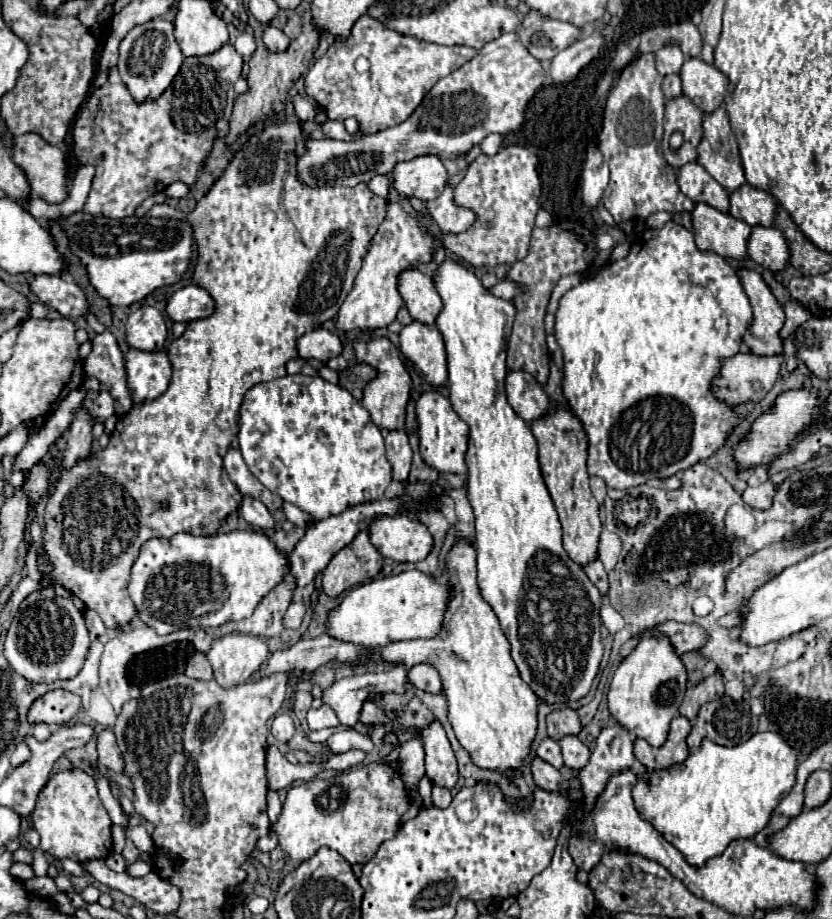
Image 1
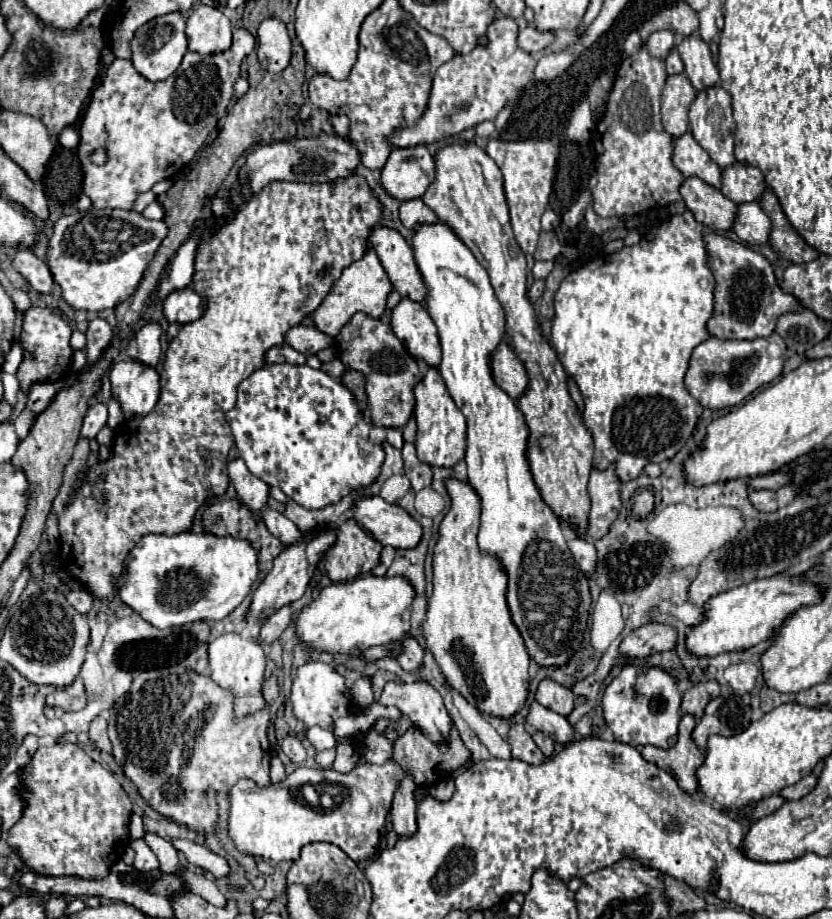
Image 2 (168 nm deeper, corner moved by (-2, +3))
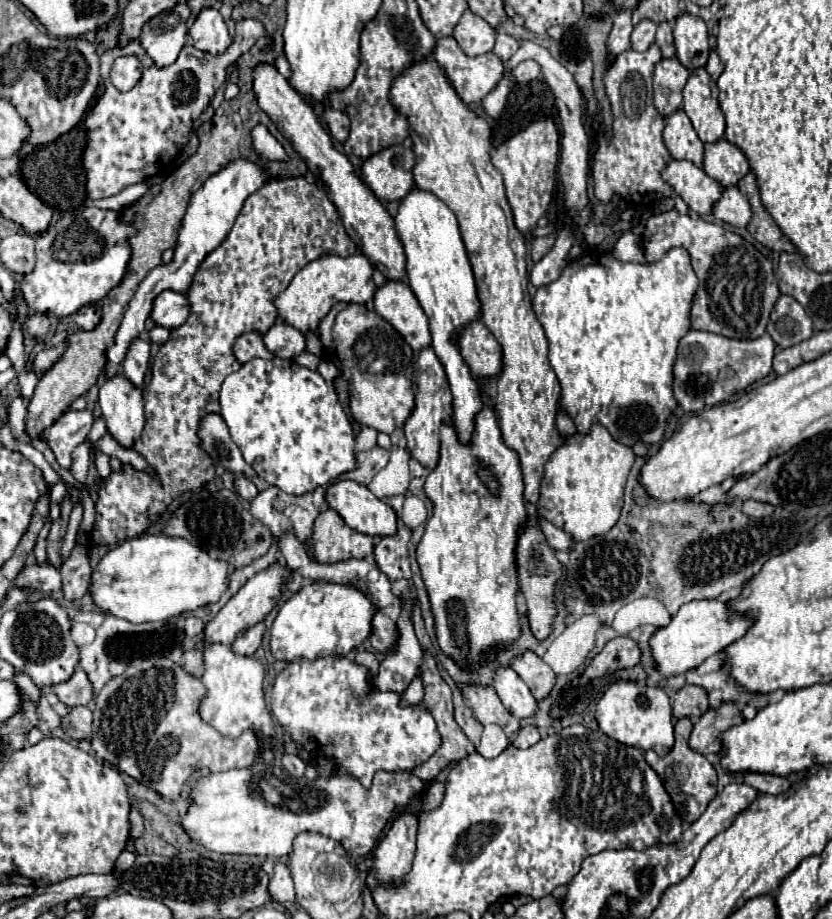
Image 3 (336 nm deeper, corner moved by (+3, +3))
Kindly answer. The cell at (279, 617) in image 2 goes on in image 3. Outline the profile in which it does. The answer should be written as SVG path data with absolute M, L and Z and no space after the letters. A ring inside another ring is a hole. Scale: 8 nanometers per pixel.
M261 621L261 623L257 623L255 627L247 629L241 637L235 639L233 651L235 651L235 653L241 653L241 655L253 655L253 653L261 647L263 633L265 633L265 623Z

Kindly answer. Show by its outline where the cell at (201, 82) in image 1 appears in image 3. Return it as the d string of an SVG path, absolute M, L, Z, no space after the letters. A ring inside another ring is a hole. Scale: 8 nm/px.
M237 21L233 43L225 53L211 55L195 49L193 45L185 45L177 61L165 69L157 69L153 61L145 57L139 41L133 41L133 45L127 45L125 49L115 47L105 51L101 55L101 77L107 89L85 117L87 147L83 153L83 167L87 177L87 197L113 197L129 185L165 173L173 165L179 151L189 143L193 123L201 117L215 93L223 87L229 65L247 53L261 35L265 35L265 31L259 21ZM125 55L133 55L141 61L143 75L131 91L121 93L109 83L109 71L113 61Z

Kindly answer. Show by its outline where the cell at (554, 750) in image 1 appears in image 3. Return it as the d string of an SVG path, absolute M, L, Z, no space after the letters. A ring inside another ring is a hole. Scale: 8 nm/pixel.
M527 725L527 727L523 727L523 729L519 731L519 735L517 735L517 739L513 741L513 745L515 745L515 747L519 747L519 749L527 749L527 747L535 745L539 739L541 739L541 737L539 737L537 727Z

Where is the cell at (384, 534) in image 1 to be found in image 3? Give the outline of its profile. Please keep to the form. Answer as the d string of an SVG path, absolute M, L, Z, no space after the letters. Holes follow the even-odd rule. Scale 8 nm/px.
M337 481L327 489L325 499L329 507L359 533L371 537L397 533L397 515L393 507L377 499L365 485L357 485L355 481Z

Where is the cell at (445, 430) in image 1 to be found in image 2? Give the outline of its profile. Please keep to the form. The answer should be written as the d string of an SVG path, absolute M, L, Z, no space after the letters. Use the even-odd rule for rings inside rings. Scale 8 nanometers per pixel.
M430 367L422 379L422 385L416 385L416 409L414 419L418 425L416 431L416 453L418 459L432 467L454 467L460 459L464 459L466 451L466 419L462 411L456 407L450 397L440 373L436 367Z

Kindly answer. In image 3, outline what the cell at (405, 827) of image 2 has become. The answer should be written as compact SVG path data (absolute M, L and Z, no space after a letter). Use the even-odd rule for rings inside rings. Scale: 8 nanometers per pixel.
M401 813L393 819L387 835L375 849L375 875L379 881L399 881L413 863L415 857L417 817L413 813Z

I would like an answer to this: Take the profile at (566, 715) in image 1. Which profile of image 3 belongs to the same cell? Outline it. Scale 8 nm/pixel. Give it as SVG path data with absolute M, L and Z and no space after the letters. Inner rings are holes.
M527 651L521 659L515 659L513 669L527 683L537 701L543 701L555 687L555 673L531 651Z

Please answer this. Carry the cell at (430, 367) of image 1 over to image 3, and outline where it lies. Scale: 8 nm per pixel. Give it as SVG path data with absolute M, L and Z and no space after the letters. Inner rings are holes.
M387 281L381 289L377 289L373 303L375 311L401 333L415 353L431 345L429 319L405 283Z

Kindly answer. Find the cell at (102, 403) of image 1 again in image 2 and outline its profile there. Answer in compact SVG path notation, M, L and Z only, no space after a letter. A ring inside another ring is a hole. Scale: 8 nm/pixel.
M104 403L92 405L88 409L88 413L86 413L86 417L84 417L84 423L82 423L82 429L80 429L80 437L94 439L96 433L106 425L106 419L108 419L106 405Z

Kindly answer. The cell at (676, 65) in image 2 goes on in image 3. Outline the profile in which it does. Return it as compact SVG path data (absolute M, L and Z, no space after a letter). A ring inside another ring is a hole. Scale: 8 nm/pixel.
M669 23L659 25L655 43L663 51L663 59L673 59L675 57L675 45L673 45L673 35L671 35L671 25Z

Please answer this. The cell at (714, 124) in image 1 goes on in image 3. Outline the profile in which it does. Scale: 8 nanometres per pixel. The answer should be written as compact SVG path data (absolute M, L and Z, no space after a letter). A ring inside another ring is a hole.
M695 69L683 89L683 111L703 143L719 143L725 133L725 115L719 107L719 87L705 69Z

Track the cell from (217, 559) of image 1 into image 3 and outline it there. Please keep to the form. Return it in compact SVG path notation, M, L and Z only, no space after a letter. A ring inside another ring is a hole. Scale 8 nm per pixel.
M141 535L113 547L95 567L89 593L105 613L131 623L167 621L217 603L229 587L233 567L223 559L211 559L203 549L185 539L165 535Z

